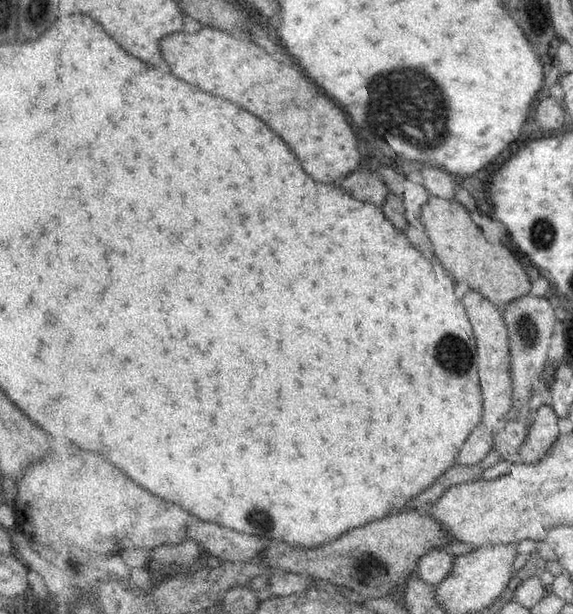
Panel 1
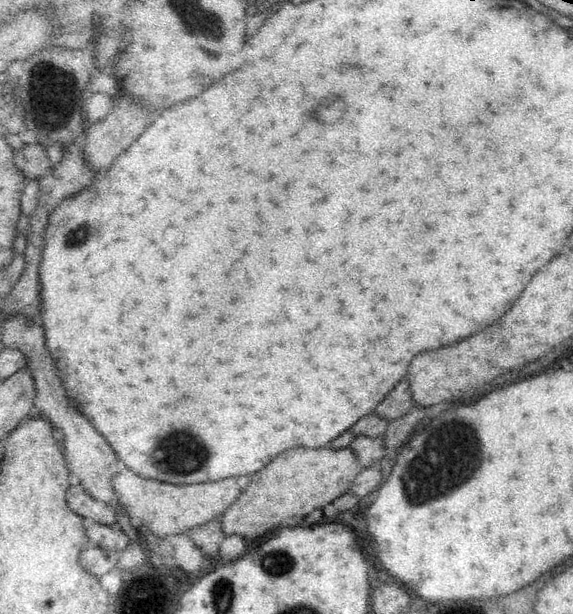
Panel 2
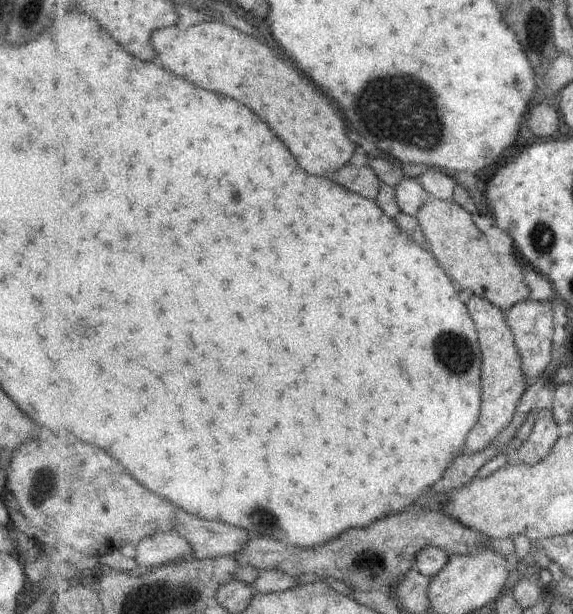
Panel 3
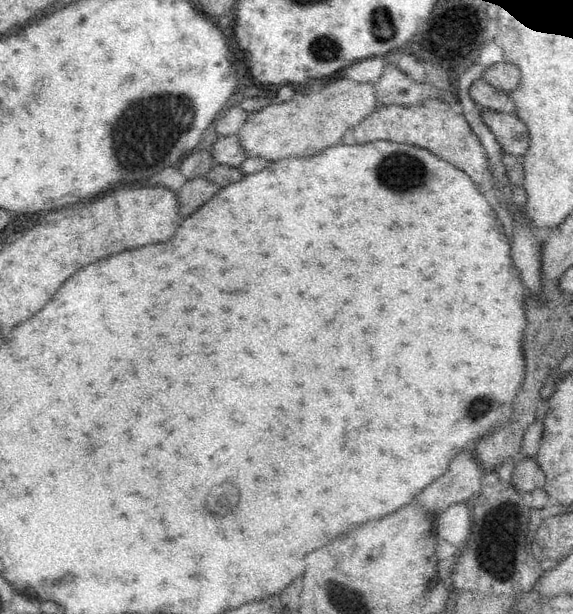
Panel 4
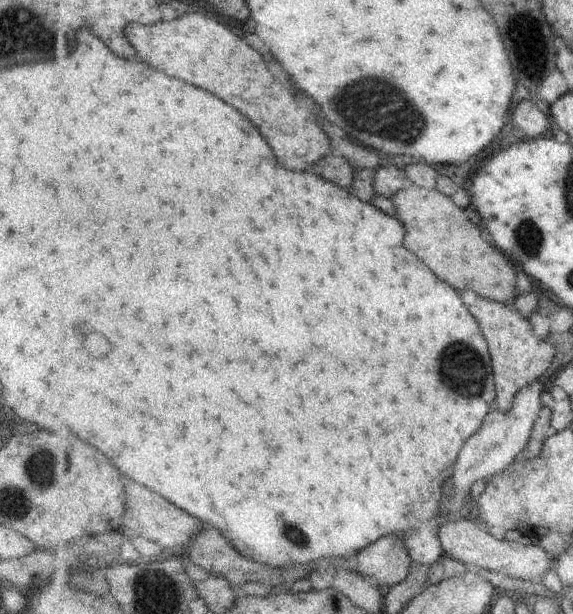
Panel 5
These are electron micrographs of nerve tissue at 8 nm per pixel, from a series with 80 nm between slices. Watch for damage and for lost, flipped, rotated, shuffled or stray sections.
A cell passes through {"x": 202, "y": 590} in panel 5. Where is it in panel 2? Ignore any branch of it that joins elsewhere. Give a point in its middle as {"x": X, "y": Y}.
{"x": 32, "y": 162}

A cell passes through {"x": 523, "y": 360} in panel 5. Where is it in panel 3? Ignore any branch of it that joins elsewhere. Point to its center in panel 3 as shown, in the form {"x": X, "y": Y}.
{"x": 505, "y": 382}

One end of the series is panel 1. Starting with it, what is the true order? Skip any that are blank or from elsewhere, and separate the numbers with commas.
1, 3, 4, 2, 5

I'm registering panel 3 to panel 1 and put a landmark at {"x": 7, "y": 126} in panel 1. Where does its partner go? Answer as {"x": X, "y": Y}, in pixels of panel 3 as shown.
{"x": 5, "y": 121}

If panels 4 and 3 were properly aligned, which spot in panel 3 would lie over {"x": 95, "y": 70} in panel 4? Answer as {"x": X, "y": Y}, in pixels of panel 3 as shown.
{"x": 425, "y": 36}

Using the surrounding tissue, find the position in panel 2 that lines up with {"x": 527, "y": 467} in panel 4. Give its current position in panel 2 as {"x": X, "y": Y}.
{"x": 30, "y": 173}

